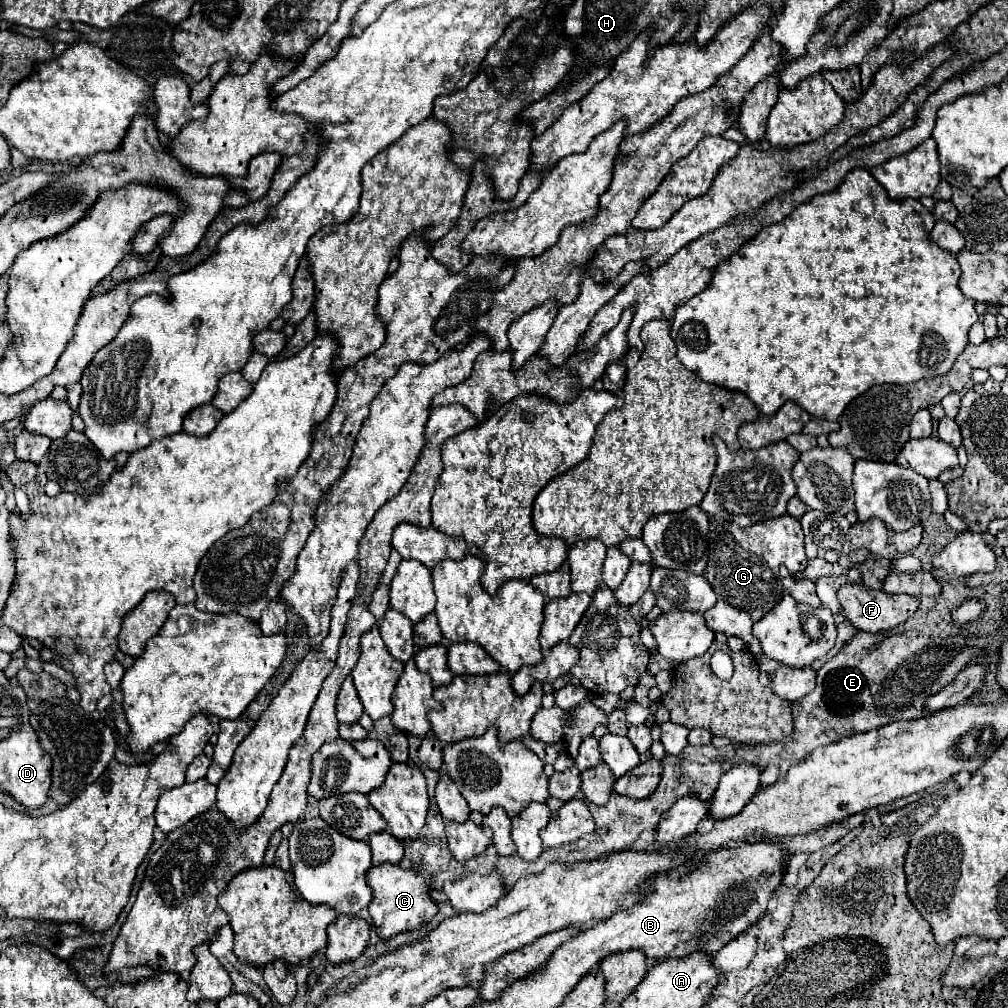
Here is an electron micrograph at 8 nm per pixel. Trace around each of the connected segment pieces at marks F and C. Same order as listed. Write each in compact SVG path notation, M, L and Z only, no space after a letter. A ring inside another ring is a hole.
M845 584L839 594L837 594L841 608L845 612L845 618L861 632L869 632L869 634L877 634L877 632L885 632L891 630L899 624L903 624L907 618L911 618L919 606L917 598L909 596L909 594L895 594L889 596L883 590L867 590L861 584Z
M397 864L371 866L367 872L367 882L373 890L373 902L369 904L369 914L381 938L391 938L399 932L417 930L437 914L437 904L429 896L431 878L421 870L405 870Z

